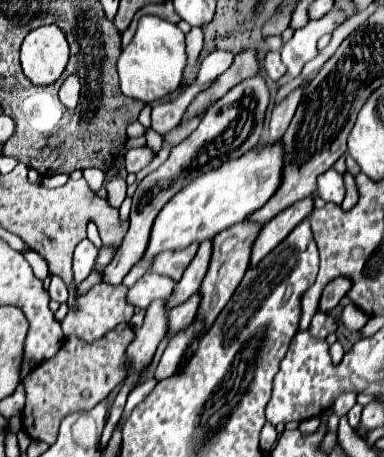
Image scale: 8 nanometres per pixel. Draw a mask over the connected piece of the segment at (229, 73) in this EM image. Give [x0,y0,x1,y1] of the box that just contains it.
[182,49,258,123]

